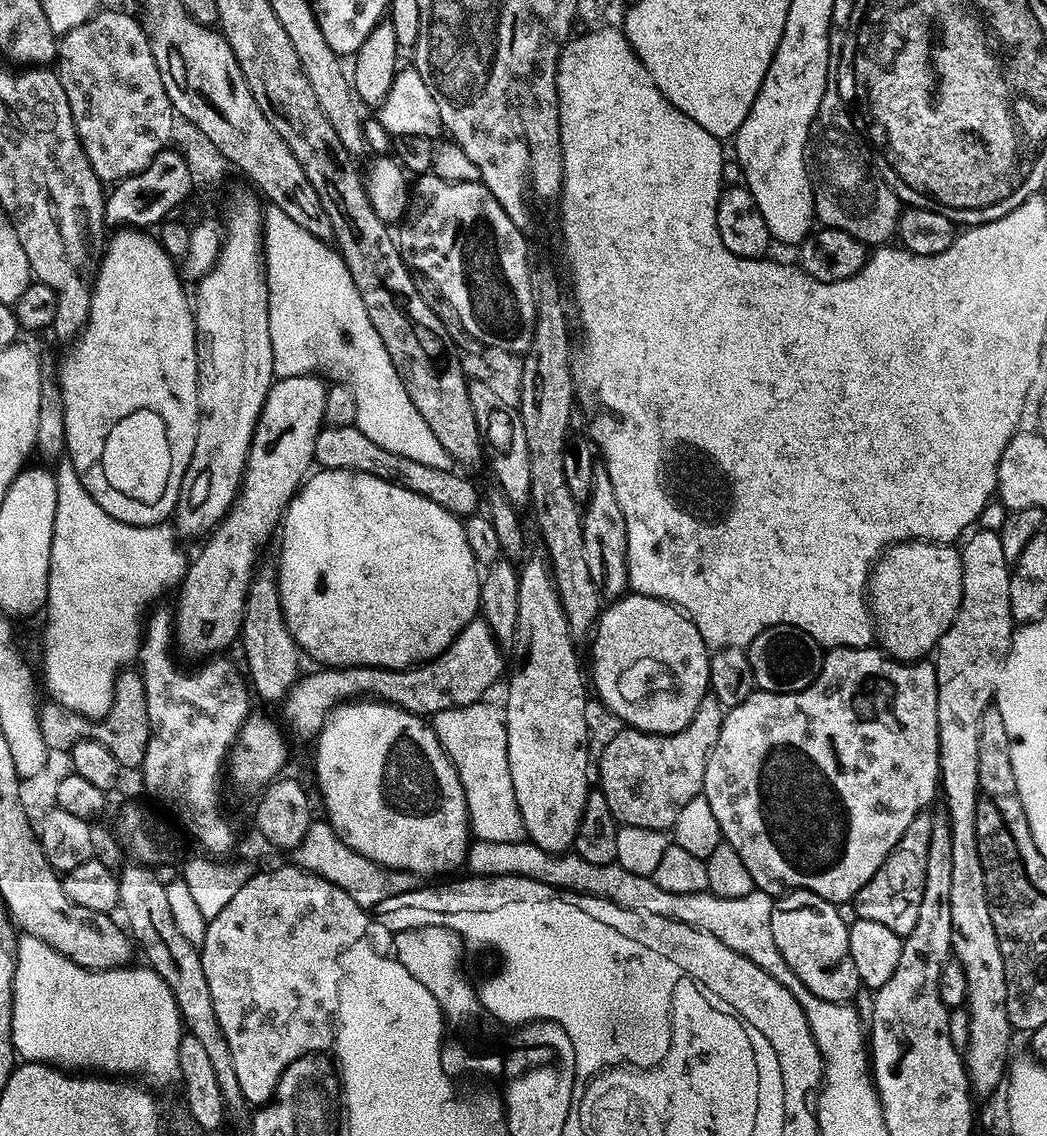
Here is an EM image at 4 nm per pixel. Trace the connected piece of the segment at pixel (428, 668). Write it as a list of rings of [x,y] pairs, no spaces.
[[[477,618],[456,635],[442,654],[411,668],[341,668],[335,673],[336,680],[311,680],[308,674],[301,675],[282,701],[284,716],[292,720],[298,735],[315,738],[332,708],[353,698],[375,698],[423,718],[431,718],[442,710],[478,704],[487,697],[484,695],[500,671],[505,671],[499,647],[488,623]]]

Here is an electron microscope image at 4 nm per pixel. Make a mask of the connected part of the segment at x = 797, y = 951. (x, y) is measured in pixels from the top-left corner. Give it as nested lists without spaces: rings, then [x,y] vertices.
[[[793,889],[779,897],[771,910],[771,929],[787,965],[803,984],[820,998],[847,1003],[861,983],[850,956],[848,927],[839,919],[836,905],[804,889]]]

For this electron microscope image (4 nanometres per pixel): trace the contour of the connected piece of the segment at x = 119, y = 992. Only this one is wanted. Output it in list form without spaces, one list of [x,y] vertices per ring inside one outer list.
[[[24,934],[16,941],[16,969],[14,970],[14,978],[12,979],[12,1046],[16,1050],[16,1055],[24,1062],[39,1062],[41,1064],[50,1064],[59,1066],[64,1070],[95,1070],[100,1074],[132,1074],[128,1072],[145,1072],[148,1076],[164,1076],[168,1071],[176,1068],[176,1050],[180,1045],[180,1037],[182,1035],[182,1021],[180,1019],[180,1011],[174,1002],[174,994],[170,992],[170,986],[156,973],[153,968],[141,966],[141,968],[132,968],[133,966],[125,966],[123,968],[106,968],[103,970],[89,970],[78,966],[73,960],[68,960],[60,952],[54,951],[46,942],[42,942],[38,938]]]

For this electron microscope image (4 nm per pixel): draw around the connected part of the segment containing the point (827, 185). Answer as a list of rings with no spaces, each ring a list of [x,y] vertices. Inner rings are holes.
[[[829,78],[826,82],[820,109],[816,112],[812,131],[808,133],[808,144],[804,148],[804,161],[808,167],[808,177],[812,187],[815,219],[823,227],[842,230],[846,234],[858,238],[865,246],[884,246],[891,241],[888,239],[896,236],[896,227],[902,211],[900,199],[876,168],[864,137],[860,135],[856,123],[852,121],[852,113],[848,111],[848,105],[840,97],[838,82],[834,78]]]

